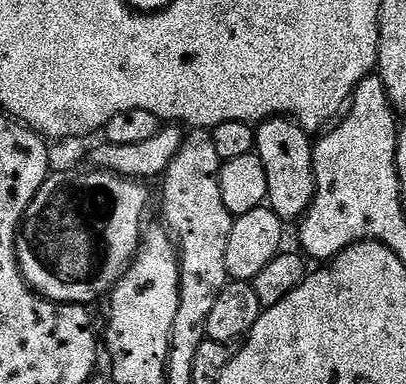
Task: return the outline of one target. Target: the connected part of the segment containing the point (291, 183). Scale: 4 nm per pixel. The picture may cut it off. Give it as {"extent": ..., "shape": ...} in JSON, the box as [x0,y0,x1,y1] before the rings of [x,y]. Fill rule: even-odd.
{"extent":[254,116,314,220],"shape":[[[279,116],[257,123],[254,145],[268,176],[266,197],[270,209],[283,220],[301,219],[314,199],[314,147],[307,131],[292,118]]]}

